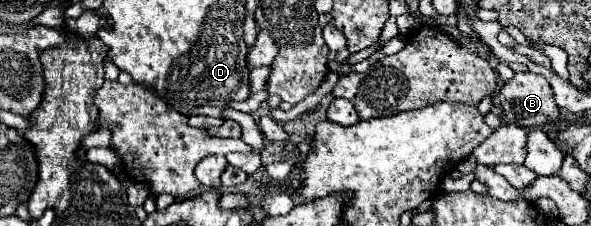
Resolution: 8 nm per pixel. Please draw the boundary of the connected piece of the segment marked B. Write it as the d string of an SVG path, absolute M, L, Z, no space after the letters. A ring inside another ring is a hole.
M515 73L499 91L505 121L519 127L541 127L559 121L559 107L545 77L535 73Z

